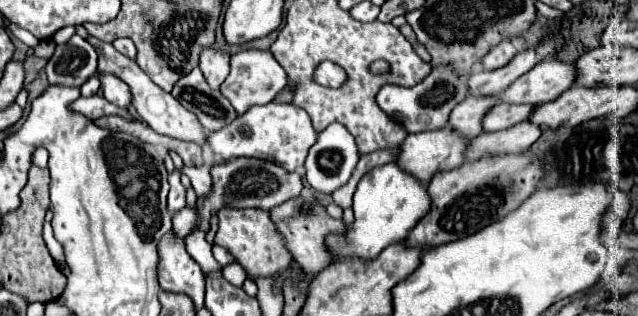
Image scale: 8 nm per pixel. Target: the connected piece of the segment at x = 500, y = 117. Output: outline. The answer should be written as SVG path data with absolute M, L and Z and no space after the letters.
M497 102L483 118L483 130L485 132L495 132L495 130L505 130L513 124L519 124L531 116L533 106L515 106L515 104L505 104Z

